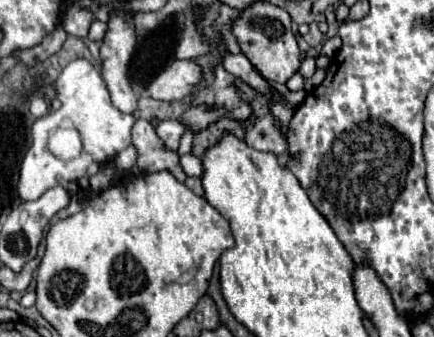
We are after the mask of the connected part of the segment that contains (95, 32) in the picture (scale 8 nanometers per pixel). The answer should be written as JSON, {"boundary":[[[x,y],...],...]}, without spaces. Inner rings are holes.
{"boundary":[[[93,21],[93,23],[91,23],[91,29],[89,29],[89,37],[87,37],[87,39],[91,39],[91,41],[103,41],[105,33],[107,33],[107,23]]]}

